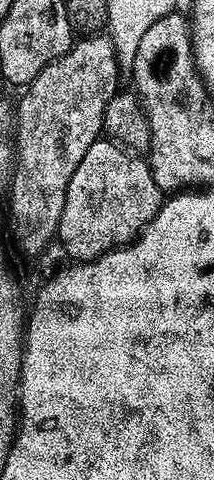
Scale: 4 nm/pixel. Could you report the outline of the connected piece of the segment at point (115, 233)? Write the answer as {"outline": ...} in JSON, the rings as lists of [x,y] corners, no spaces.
{"outline":[[[102,136],[97,139],[95,144],[91,144],[91,148],[87,148],[87,153],[83,155],[83,160],[79,160],[79,168],[75,168],[75,176],[71,176],[71,184],[67,184],[67,200],[63,204],[63,212],[59,220],[59,228],[57,229],[56,241],[61,242],[61,246],[70,254],[70,259],[77,262],[89,262],[93,258],[103,256],[107,252],[117,249],[119,246],[128,246],[130,242],[136,239],[137,235],[145,229],[145,225],[150,222],[159,212],[163,201],[163,192],[159,188],[159,184],[155,184],[155,176],[151,172],[148,161],[140,153],[125,149],[119,142],[114,142],[108,137]]]}

